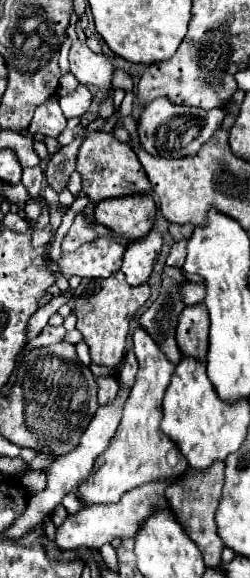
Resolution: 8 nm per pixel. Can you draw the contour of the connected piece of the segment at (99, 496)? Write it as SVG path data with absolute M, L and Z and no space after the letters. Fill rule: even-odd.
M139 326L133 334L133 350L135 356L139 360L139 372L137 372L137 380L135 386L131 388L131 394L125 402L125 412L121 418L121 424L115 432L115 436L111 438L107 450L103 454L97 456L93 472L79 488L77 488L77 496L87 504L109 504L109 502L119 502L119 498L137 486L143 486L147 482L161 482L161 480L169 480L169 478L179 478L187 472L189 464L183 458L183 454L179 452L179 448L175 446L175 442L171 442L171 438L167 438L161 430L161 418L163 418L163 396L165 390L169 386L171 374L175 370L175 364L169 362L169 358L165 356L165 352L161 350L161 346L149 336L149 332ZM177 450L177 464L171 466L167 462L167 454Z

